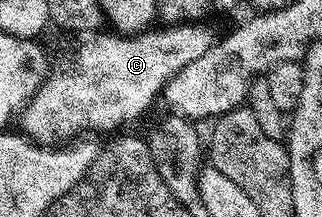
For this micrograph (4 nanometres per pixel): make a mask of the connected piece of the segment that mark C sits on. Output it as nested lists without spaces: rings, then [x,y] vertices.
[[[204,20],[186,21],[140,35],[108,37],[104,31],[97,31],[86,36],[73,62],[61,67],[61,77],[49,85],[41,105],[29,113],[29,129],[33,133],[49,133],[45,121],[61,121],[61,133],[73,139],[90,131],[100,135],[135,120],[152,107],[153,100],[162,96],[165,85],[177,72],[214,45],[215,35],[205,24]]]

